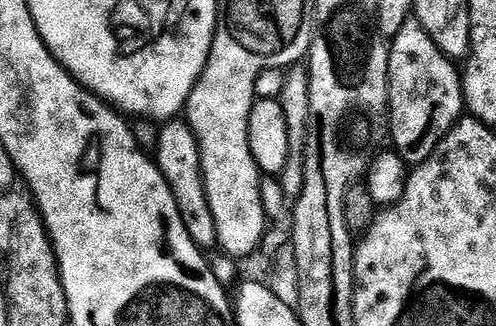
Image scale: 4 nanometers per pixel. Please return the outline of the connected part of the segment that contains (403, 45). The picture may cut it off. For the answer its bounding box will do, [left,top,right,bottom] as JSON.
[388,18,464,165]

